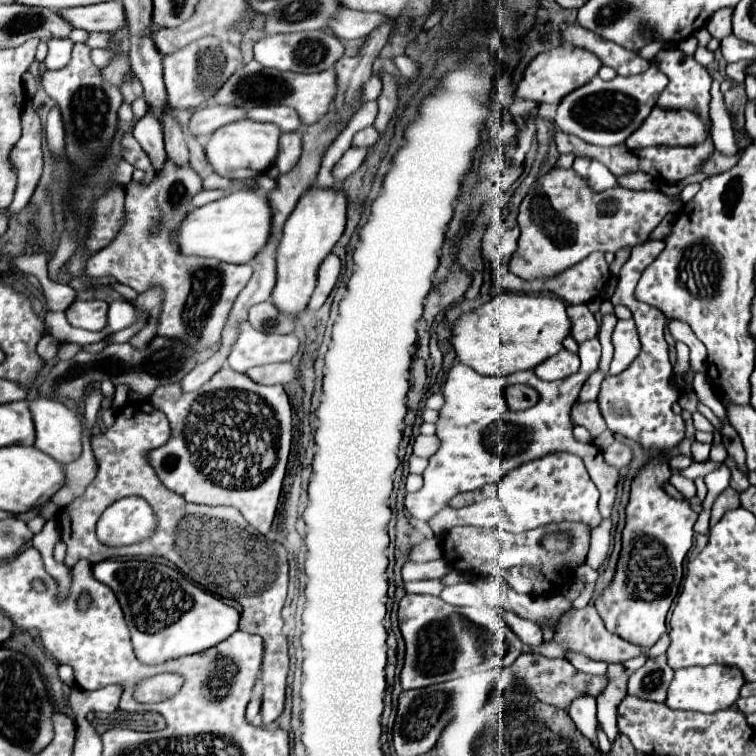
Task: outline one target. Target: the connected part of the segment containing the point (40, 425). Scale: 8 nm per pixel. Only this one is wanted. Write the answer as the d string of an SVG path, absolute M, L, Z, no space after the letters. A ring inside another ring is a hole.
M35 398L29 402L37 440L35 446L61 464L69 464L81 456L83 426L75 410L59 400Z

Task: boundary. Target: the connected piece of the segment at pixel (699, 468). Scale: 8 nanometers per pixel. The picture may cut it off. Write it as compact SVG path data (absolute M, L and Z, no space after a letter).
M711 460L705 462L705 464L697 464L697 462L693 462L693 464L691 464L689 468L685 468L681 474L687 476L687 478L693 478L693 480L695 480L695 478L699 478L699 476L703 478L703 476L709 474L711 470L717 470L719 466L721 466L719 462L711 462Z

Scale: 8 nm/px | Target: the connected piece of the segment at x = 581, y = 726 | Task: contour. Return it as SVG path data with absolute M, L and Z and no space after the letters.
M579 696L573 702L573 708L569 708L569 716L573 718L577 730L593 746L597 746L597 704L593 696Z

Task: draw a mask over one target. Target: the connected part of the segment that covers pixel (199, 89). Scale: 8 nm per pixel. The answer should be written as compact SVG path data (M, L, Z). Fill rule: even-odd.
M205 36L187 44L185 48L163 58L163 80L169 94L169 106L173 110L191 110L203 106L215 96L215 92L225 84L225 80L241 66L241 50L227 40Z

